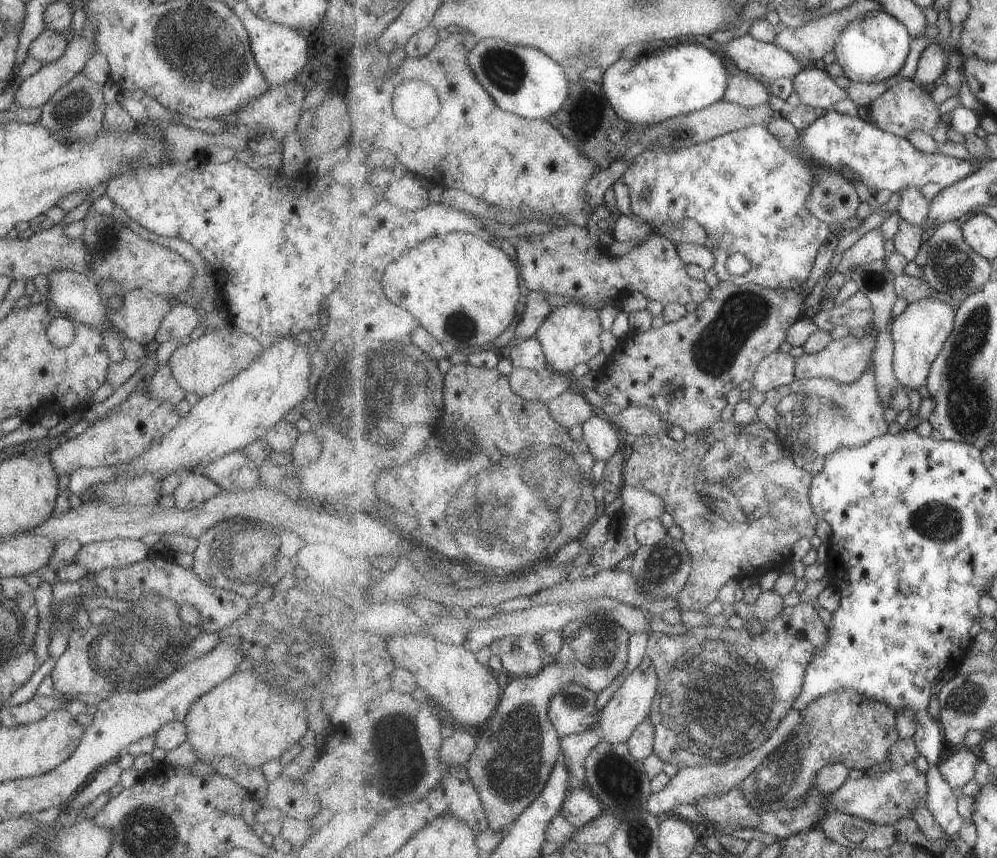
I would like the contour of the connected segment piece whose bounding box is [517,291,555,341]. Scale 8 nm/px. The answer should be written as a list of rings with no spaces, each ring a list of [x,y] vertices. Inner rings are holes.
[[[531,291],[527,297],[527,304],[523,319],[517,326],[518,341],[537,336],[540,327],[550,316],[555,307],[548,302],[548,296],[543,292]]]

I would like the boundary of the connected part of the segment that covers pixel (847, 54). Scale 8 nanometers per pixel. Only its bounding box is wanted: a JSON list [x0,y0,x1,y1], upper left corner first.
[835,11,913,83]

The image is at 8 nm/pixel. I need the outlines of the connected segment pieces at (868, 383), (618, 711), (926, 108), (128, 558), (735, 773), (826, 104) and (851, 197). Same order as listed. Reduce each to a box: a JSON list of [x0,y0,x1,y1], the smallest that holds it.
[[759,365,890,475],[601,655,660,745],[870,80,942,137],[76,538,151,574],[647,708,805,817],[795,66,852,111],[808,167,862,234]]

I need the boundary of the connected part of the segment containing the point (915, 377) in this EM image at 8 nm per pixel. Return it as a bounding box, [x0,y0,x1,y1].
[892,297,958,390]

